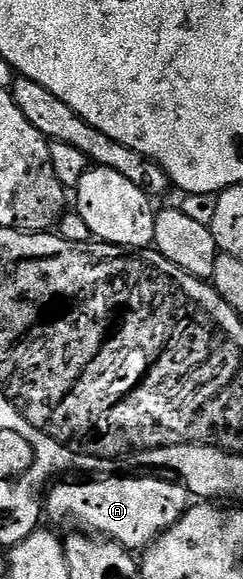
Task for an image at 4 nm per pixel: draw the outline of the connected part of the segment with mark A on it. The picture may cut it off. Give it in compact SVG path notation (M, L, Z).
M102 476L97 480L86 480L90 482L74 482L71 486L58 486L54 491L49 491L48 497L44 502L44 510L54 522L66 522L71 518L75 522L75 527L81 528L86 532L93 532L95 535L101 536L111 542L119 542L122 546L126 547L127 550L131 552L142 552L145 551L147 546L150 546L157 538L164 533L168 528L172 528L172 524L176 524L182 518L182 515L186 513L188 509L188 491L185 485L179 484L177 481L165 482L162 478L134 478L138 476Z

